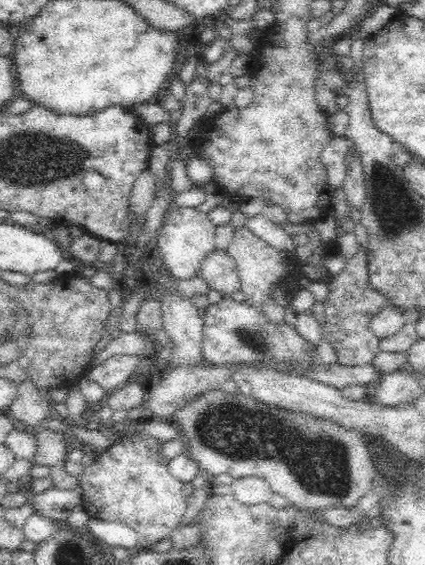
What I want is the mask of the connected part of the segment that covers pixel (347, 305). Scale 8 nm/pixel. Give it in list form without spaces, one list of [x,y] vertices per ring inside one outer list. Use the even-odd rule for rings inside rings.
[[[361,247],[353,257],[346,262],[344,270],[331,280],[329,297],[323,302],[326,313],[326,323],[321,325],[323,339],[336,348],[338,363],[343,368],[373,362],[378,353],[379,338],[372,332],[371,320],[391,305],[385,294],[371,287],[367,257]]]

